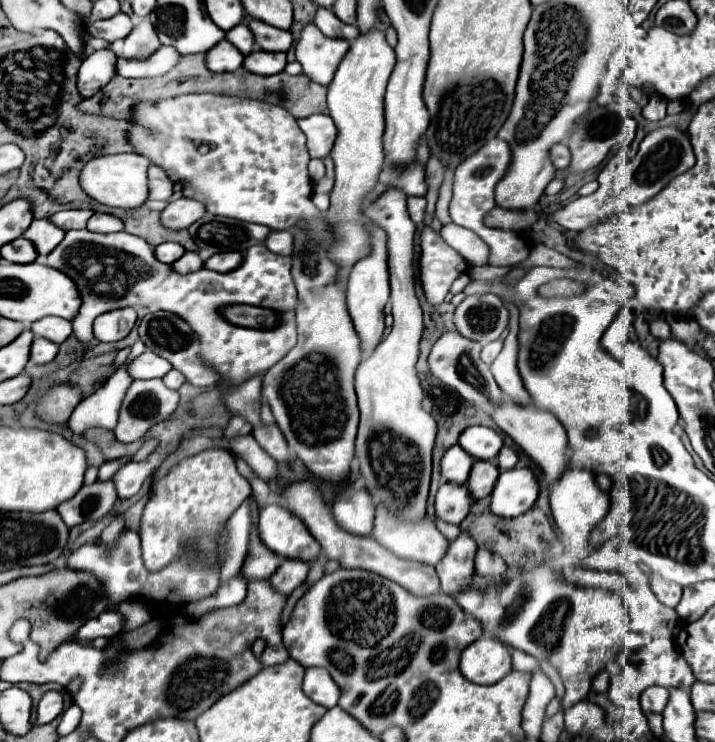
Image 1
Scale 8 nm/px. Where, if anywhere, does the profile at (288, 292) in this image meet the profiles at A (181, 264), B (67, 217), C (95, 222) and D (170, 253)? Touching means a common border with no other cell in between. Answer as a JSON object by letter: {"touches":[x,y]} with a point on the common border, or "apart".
{"A":{"touches":[187,272]},"B":{"touches":[75,229]},"C":{"touches":[101,232]},"D":{"touches":[160,260]}}

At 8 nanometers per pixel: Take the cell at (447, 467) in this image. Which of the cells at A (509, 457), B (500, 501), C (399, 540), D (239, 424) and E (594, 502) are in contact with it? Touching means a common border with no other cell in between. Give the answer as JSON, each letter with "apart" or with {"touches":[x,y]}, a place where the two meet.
{"A":"apart","B":"apart","C":"apart","D":"apart","E":"apart"}

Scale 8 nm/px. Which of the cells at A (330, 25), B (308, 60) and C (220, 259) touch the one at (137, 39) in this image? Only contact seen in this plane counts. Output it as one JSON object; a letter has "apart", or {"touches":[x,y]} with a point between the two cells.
{"A":"apart","B":"apart","C":"apart"}

